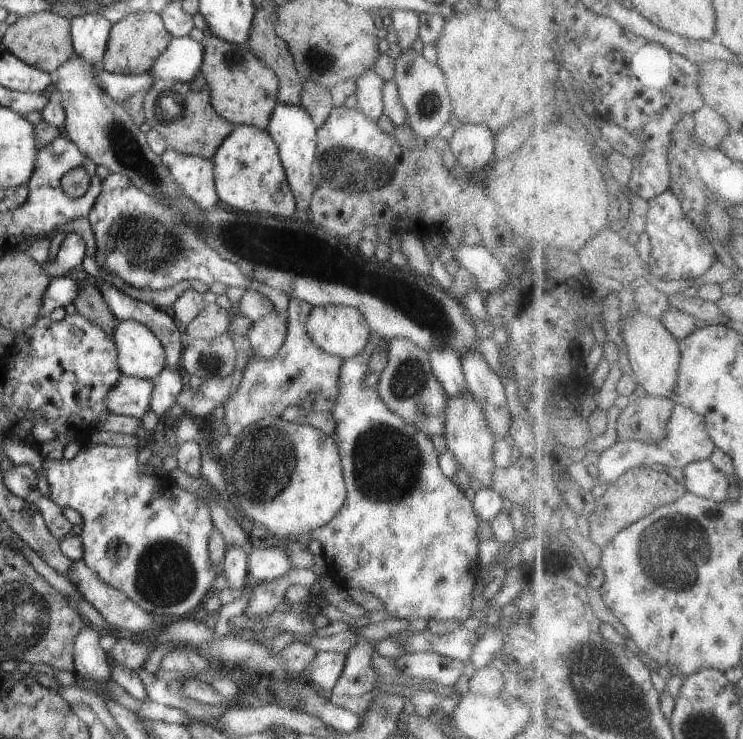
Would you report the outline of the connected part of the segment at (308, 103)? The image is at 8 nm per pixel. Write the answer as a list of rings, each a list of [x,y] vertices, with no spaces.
[[[304,77],[301,81],[302,94],[300,94],[300,105],[306,108],[306,112],[310,114],[310,118],[312,118],[318,129],[326,122],[326,118],[328,118],[330,111],[334,108],[331,91],[318,86],[318,84],[308,78]]]

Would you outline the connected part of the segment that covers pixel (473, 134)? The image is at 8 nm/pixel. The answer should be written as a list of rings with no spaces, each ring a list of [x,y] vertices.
[[[456,124],[449,149],[466,173],[474,175],[494,160],[494,134],[476,124]]]

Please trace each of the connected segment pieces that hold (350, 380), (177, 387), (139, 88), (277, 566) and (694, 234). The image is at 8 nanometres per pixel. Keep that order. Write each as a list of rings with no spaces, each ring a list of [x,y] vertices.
[[[371,332],[368,342],[358,354],[347,357],[343,360],[340,367],[340,386],[338,386],[338,398],[334,402],[335,430],[334,439],[338,445],[340,453],[340,462],[344,471],[344,482],[346,483],[346,500],[344,506],[340,508],[338,514],[316,530],[312,531],[314,539],[322,544],[323,557],[327,564],[328,574],[336,581],[338,585],[346,590],[362,590],[364,593],[374,594],[384,604],[384,610],[390,614],[391,618],[400,618],[400,620],[412,621],[414,618],[422,618],[422,620],[456,620],[462,625],[467,625],[468,620],[472,617],[472,602],[474,602],[474,585],[479,574],[479,538],[477,536],[478,526],[481,518],[474,512],[472,501],[470,501],[461,488],[456,486],[448,476],[441,470],[438,462],[439,452],[434,447],[431,437],[424,434],[422,430],[418,430],[416,426],[408,424],[401,416],[394,414],[385,402],[380,400],[376,387],[366,386],[364,384],[364,376],[368,374],[369,358],[374,352],[374,348],[382,339],[382,336]]]
[[[168,364],[164,366],[164,370],[151,380],[152,394],[150,394],[150,409],[156,413],[160,420],[170,424],[168,412],[170,408],[176,404],[176,398],[182,392],[182,382],[180,381],[179,372],[174,372]]]
[[[101,67],[96,70],[96,78],[100,82],[100,88],[112,100],[121,103],[134,94],[147,92],[154,81],[152,74],[114,74],[114,72],[108,72]]]
[[[278,544],[264,549],[253,548],[247,559],[247,572],[255,583],[278,580],[292,568],[290,554],[286,554],[286,550]]]
[[[672,190],[649,200],[651,204],[648,234],[652,244],[651,271],[663,281],[699,278],[710,272],[719,260],[710,238],[688,216],[684,203]]]

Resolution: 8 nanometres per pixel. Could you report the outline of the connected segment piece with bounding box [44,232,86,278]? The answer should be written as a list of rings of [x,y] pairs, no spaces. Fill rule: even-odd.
[[[75,232],[66,234],[56,258],[44,264],[44,270],[53,277],[63,277],[80,266],[86,256],[86,243]]]

